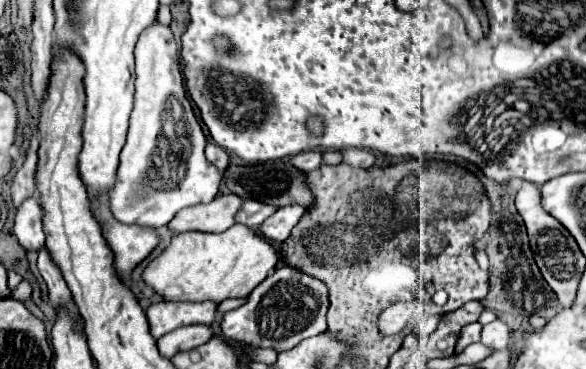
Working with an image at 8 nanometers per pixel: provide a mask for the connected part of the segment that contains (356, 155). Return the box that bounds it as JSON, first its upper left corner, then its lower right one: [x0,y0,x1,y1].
[339,148,375,168]

